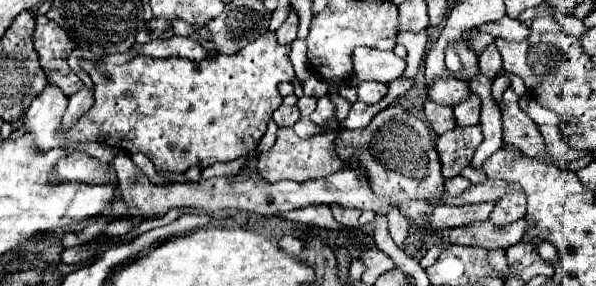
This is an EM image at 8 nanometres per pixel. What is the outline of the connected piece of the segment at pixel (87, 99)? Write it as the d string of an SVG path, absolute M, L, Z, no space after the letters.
M83 88L81 92L75 92L69 98L69 106L63 116L63 134L67 134L67 130L93 106L93 102L95 102L93 90L89 90L89 88Z

